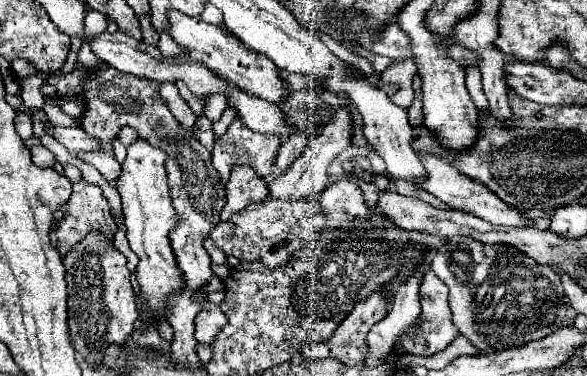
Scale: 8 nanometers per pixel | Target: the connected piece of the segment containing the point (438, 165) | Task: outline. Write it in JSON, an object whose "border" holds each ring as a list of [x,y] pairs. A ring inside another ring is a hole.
{"border":[[[419,153],[419,159],[421,159],[421,163],[425,167],[425,173],[427,173],[427,179],[423,183],[419,183],[419,187],[425,189],[427,193],[439,197],[443,203],[447,203],[451,207],[459,207],[459,209],[463,209],[471,215],[477,215],[477,217],[493,223],[493,225],[511,225],[511,227],[525,227],[527,225],[527,217],[521,211],[503,203],[485,185],[469,179],[465,173],[461,173],[457,167],[453,167],[445,159],[441,159],[437,155],[431,155],[431,153]]]}

